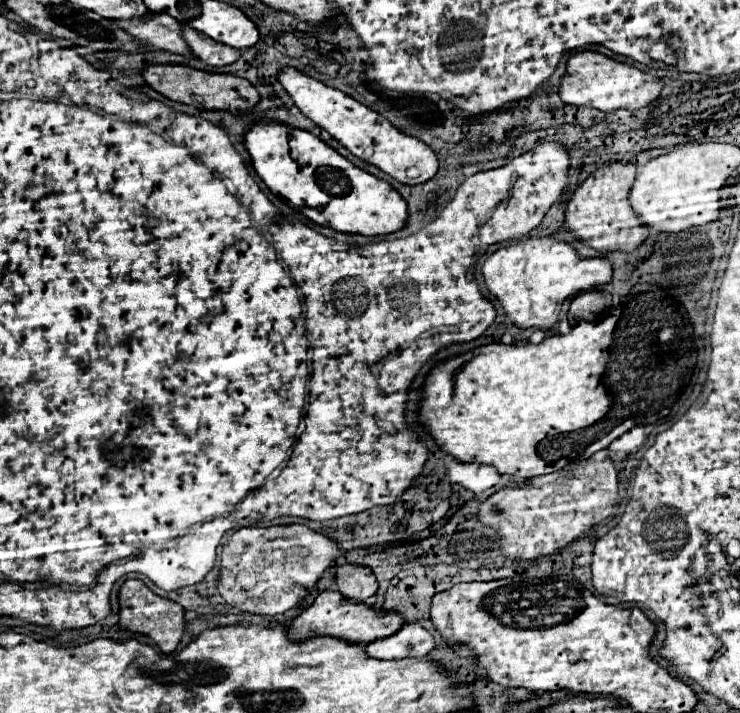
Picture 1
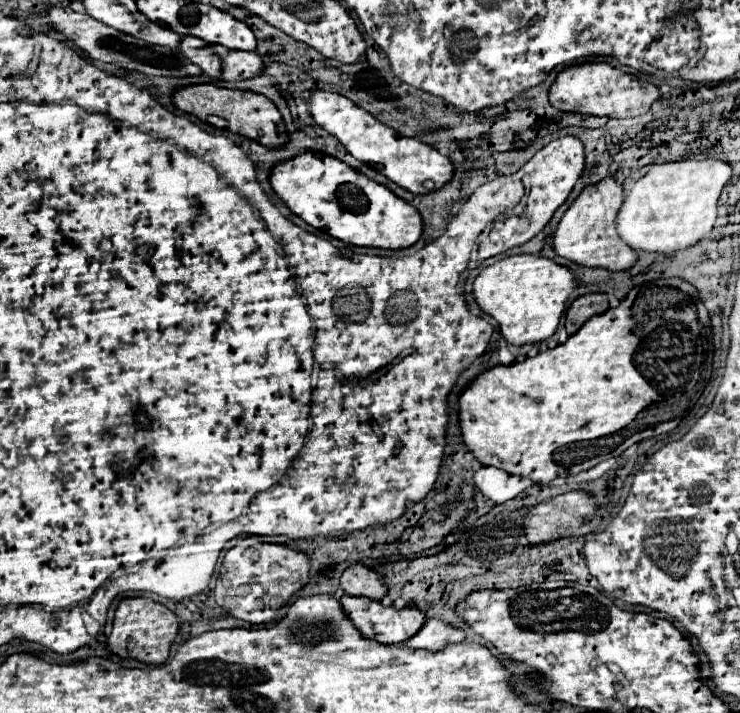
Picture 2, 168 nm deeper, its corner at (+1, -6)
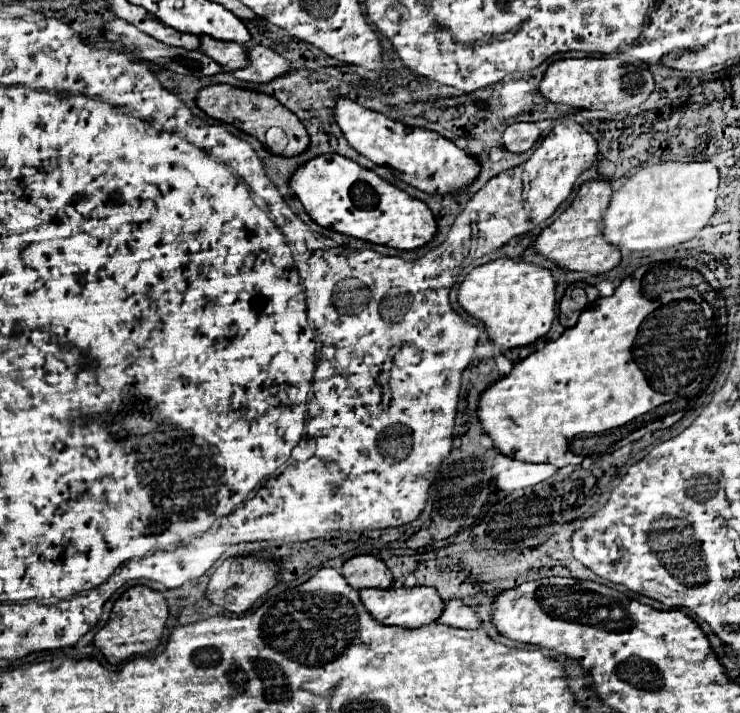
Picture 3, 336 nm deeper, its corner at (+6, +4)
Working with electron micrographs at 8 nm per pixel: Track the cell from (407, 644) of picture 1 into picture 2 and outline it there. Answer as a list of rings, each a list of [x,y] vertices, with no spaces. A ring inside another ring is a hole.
[[[429,619],[411,639],[403,641],[405,647],[411,649],[425,649],[425,651],[441,651],[453,643],[461,643],[465,639],[465,633],[451,627],[445,621]]]

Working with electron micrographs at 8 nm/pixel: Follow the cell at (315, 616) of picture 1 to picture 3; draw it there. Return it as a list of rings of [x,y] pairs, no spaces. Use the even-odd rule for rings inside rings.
[[[400,587],[400,589],[362,589],[360,591],[362,603],[372,613],[374,619],[378,619],[384,625],[398,625],[398,627],[422,627],[428,623],[434,623],[442,611],[444,601],[438,595],[434,587]]]

